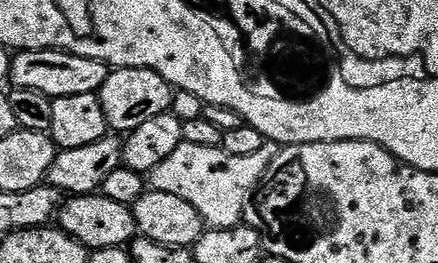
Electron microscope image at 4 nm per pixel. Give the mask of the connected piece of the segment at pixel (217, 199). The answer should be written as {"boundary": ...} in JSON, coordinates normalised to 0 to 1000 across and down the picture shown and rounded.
{"boundary":[[[605,536],[594,570],[580,574],[580,589],[525,589],[507,559],[443,559],[443,544],[420,544],[347,643],[342,703],[361,726],[379,726],[379,741],[425,757],[425,772],[438,776],[443,802],[461,817],[468,859],[523,871],[555,844],[557,776],[584,730],[584,707],[632,578],[628,536]]]}

